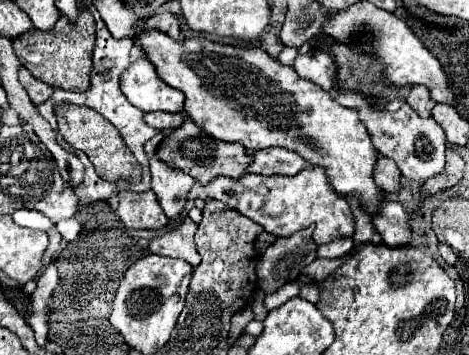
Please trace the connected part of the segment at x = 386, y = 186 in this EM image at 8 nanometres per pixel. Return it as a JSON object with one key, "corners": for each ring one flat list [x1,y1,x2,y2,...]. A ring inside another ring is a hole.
{"corners":[[384,155,378,157,374,167,374,183,384,189,386,193,398,193,400,191,400,171,396,163]]}

